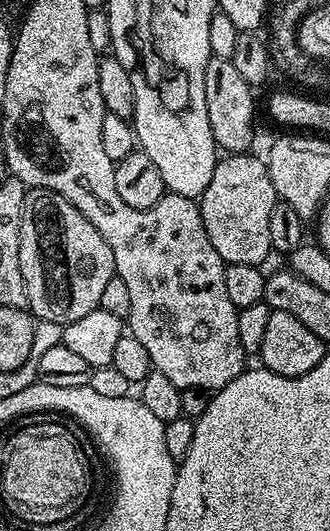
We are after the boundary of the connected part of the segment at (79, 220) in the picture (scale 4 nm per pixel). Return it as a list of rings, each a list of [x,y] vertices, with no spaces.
[[[27,188],[23,217],[19,223],[19,265],[33,314],[60,326],[77,322],[77,318],[85,318],[85,314],[98,308],[109,278],[116,276],[113,250],[109,250],[109,242],[101,238],[101,230],[97,230],[97,226],[93,226],[77,206],[48,188]]]

